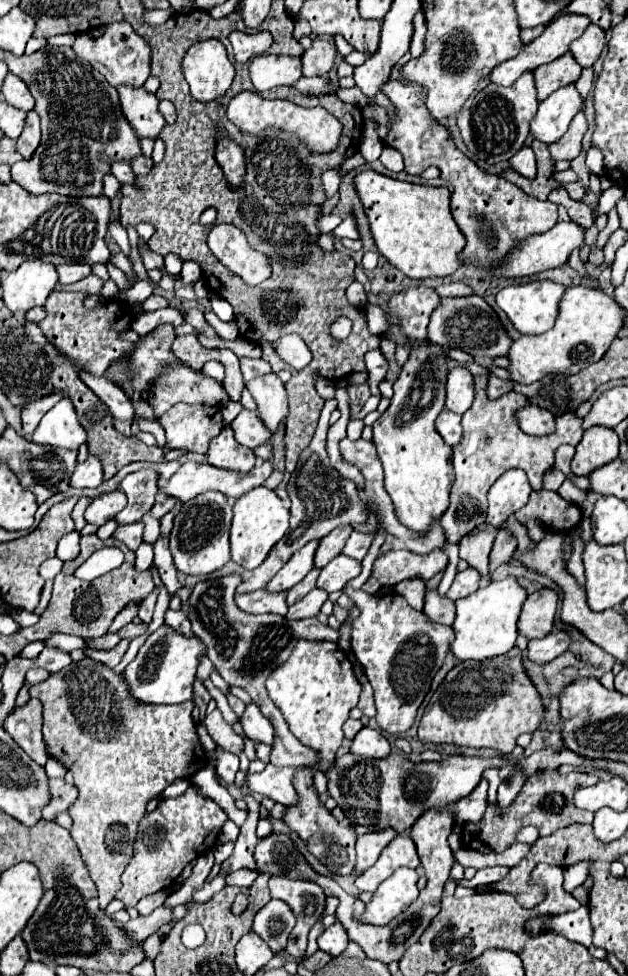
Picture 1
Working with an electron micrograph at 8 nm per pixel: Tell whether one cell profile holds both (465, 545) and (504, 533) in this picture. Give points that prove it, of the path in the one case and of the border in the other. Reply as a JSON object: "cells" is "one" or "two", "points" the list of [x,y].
{"cells":"two","points":[[492,572],[490,569],[490,555],[493,548],[494,540],[496,539],[498,533],[498,529]]}

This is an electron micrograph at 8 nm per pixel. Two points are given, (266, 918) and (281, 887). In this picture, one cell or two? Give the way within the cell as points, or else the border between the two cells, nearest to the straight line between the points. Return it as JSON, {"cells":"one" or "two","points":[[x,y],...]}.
{"cells":"two","points":[[273,899],[284,901],[297,918],[296,925],[289,935],[285,951]]}

